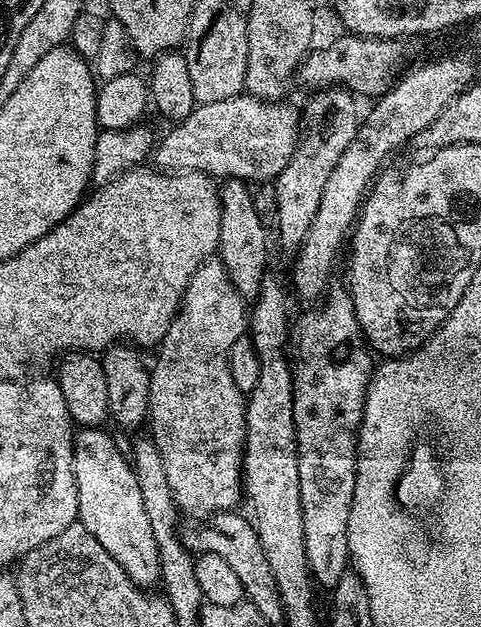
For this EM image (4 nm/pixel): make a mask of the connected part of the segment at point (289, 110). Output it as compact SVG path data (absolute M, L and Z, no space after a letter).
M243 94L240 96L233 96L232 98L224 99L223 102L212 102L195 105L195 108L184 120L179 120L173 125L174 128L170 133L167 134L163 140L159 139L157 141L156 147L152 152L152 164L155 169L161 170L163 172L169 172L171 174L176 172L203 172L206 175L210 175L215 178L227 178L227 179L238 179L245 180L247 182L261 182L261 181L271 181L277 179L277 176L291 160L291 154L295 150L295 146L298 144L298 137L300 135L300 114L296 108L292 108L290 105L286 104L285 101L267 101L258 100L256 97Z

